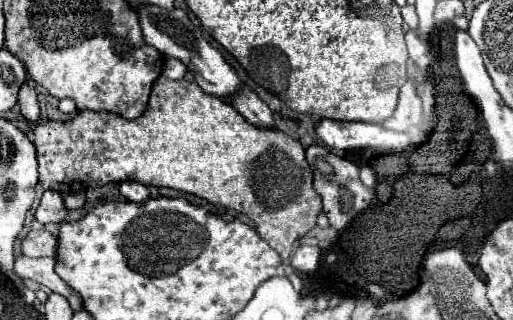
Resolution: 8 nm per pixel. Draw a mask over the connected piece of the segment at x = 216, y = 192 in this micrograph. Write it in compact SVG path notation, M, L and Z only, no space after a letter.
M159 77L153 85L151 91L151 99L149 105L145 109L145 113L137 119L125 119L121 115L115 113L97 113L97 111L79 111L77 117L73 121L67 123L59 123L59 121L39 121L33 129L33 143L37 147L37 161L39 161L39 183L43 189L51 189L57 193L75 193L81 191L83 187L99 187L105 183L121 183L121 181L139 181L147 187L171 187L177 191L185 191L191 195L197 195L205 201L209 201L211 205L217 207L225 207L225 209L235 209L243 215L247 215L255 225L257 225L257 233L281 255L283 261L287 261L293 253L293 243L297 239L301 239L307 231L311 231L317 225L317 215L321 213L321 199L319 193L313 187L313 171L309 167L309 163L305 161L305 149L301 147L301 143L297 143L293 137L289 137L287 133L279 131L279 129L255 129L255 125L251 125L249 121L243 121L243 117L225 101L219 101L219 97L211 97L205 95L203 89L199 89L199 85L195 85L195 81L187 81L187 79L179 79L179 81L171 81L167 77Z

